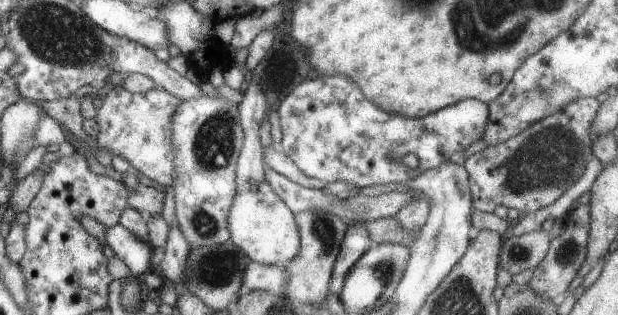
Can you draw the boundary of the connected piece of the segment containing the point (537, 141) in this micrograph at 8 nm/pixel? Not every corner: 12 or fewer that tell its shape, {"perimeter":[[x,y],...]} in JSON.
{"perimeter":[[584,97],[463,163],[471,210],[548,206],[594,158]]}

